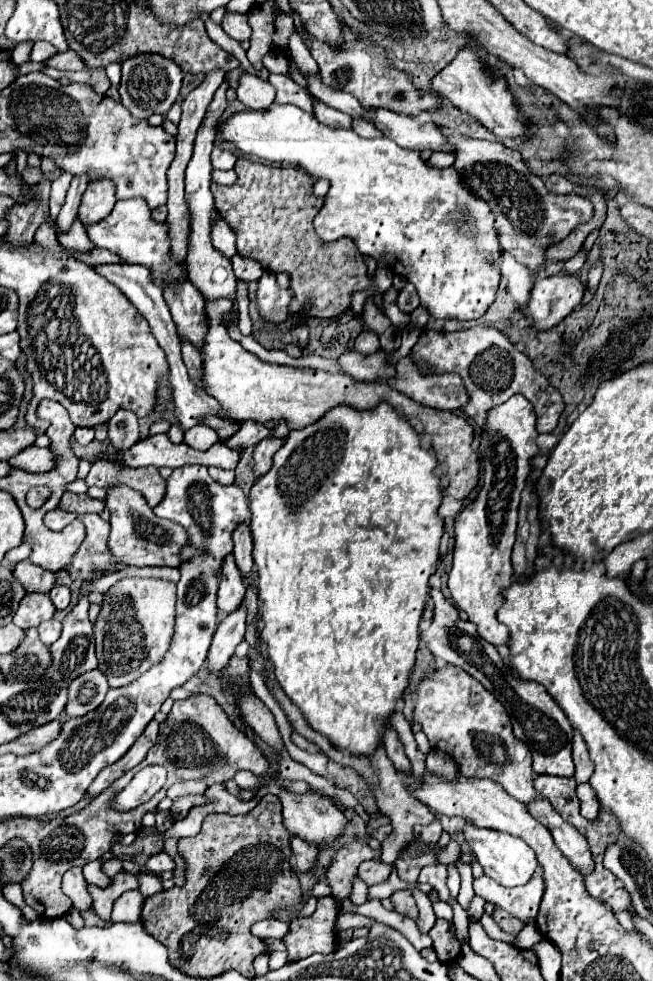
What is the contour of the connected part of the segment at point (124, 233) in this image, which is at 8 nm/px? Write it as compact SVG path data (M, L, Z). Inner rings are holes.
M140 197L118 201L108 217L104 217L102 221L98 221L94 225L88 225L86 229L88 229L88 237L92 239L94 245L116 253L124 261L132 261L132 263L150 267L156 283L162 283L162 285L178 283L180 277L186 275L186 267L178 265L170 257L170 239L168 239L166 223L156 223L150 217L150 209L148 209L146 201L142 201Z

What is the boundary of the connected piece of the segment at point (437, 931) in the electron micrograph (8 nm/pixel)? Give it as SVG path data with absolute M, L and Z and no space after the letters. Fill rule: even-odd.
M436 919L434 927L430 929L430 937L432 937L432 941L434 941L432 949L436 951L438 961L442 961L442 963L446 963L446 965L454 963L454 961L458 959L458 955L460 955L460 943L458 943L458 939L452 937L450 927L452 927L450 921L446 921L446 919Z

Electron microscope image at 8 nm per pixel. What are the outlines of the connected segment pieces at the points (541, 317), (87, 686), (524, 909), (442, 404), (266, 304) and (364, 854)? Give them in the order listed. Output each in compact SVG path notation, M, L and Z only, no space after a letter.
M564 273L536 279L524 315L534 317L534 327L550 329L582 303L584 293L586 281L580 281L578 275Z
M94 669L70 683L68 689L68 705L66 705L66 715L68 717L82 717L90 711L94 711L106 697L110 685L106 677Z
M540 869L534 873L530 883L522 887L502 887L496 881L483 875L473 881L475 895L482 897L488 902L502 907L510 915L518 917L524 923L534 923L538 915L538 905L544 893L542 873Z
M410 357L398 359L396 371L396 379L390 379L388 385L426 407L454 413L462 411L470 401L468 391L458 373L420 375Z
M264 271L264 275L258 281L256 301L260 315L266 324L279 326L290 317L288 310L290 299L292 299L292 291L280 289L276 275Z
M352 841L350 845L344 845L332 857L332 863L326 871L326 879L328 879L328 885L332 889L332 895L334 897L348 897L350 891L352 891L352 879L358 871L358 865L362 861L374 859L378 855L380 855L380 851L374 851L368 845L358 843L358 841Z

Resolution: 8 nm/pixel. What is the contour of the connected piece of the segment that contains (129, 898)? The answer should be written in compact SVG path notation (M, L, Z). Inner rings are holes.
M126 891L122 893L112 909L112 923L128 921L135 923L141 918L144 897L140 891Z

